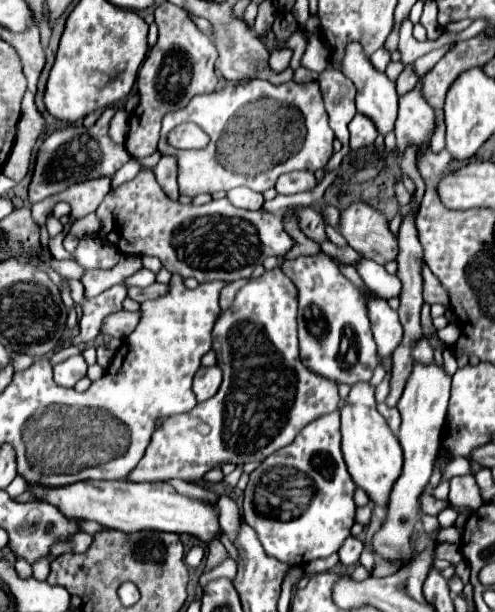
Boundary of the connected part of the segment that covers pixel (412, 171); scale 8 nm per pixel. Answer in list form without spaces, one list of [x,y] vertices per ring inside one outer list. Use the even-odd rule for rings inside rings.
[[[408,146],[408,150],[404,150],[404,158],[400,160],[400,168],[406,176],[410,176],[416,184],[416,202],[414,204],[420,204],[420,198],[422,198],[422,192],[424,192],[424,184],[422,184],[422,178],[420,178],[420,172],[416,170],[416,160],[414,160],[414,154],[416,154],[416,148],[414,146]]]

